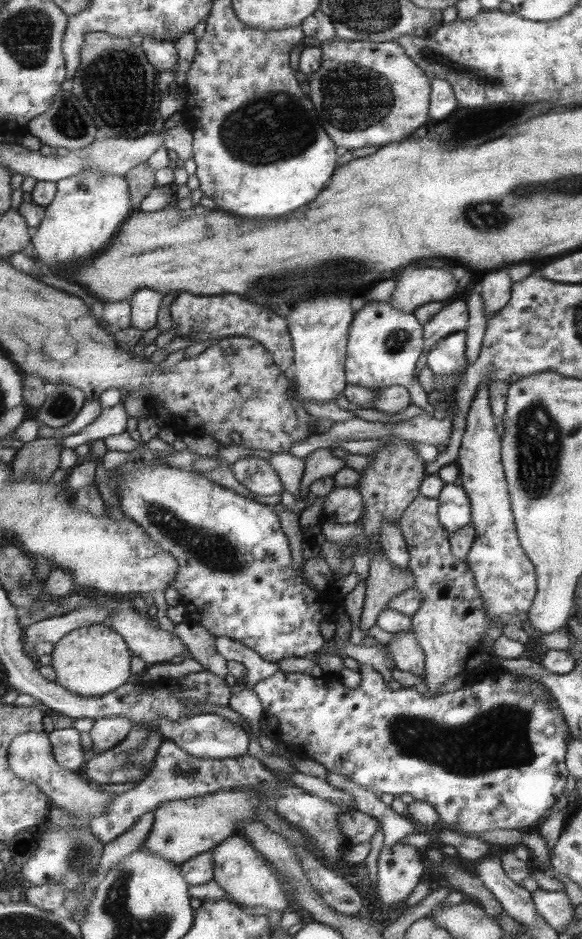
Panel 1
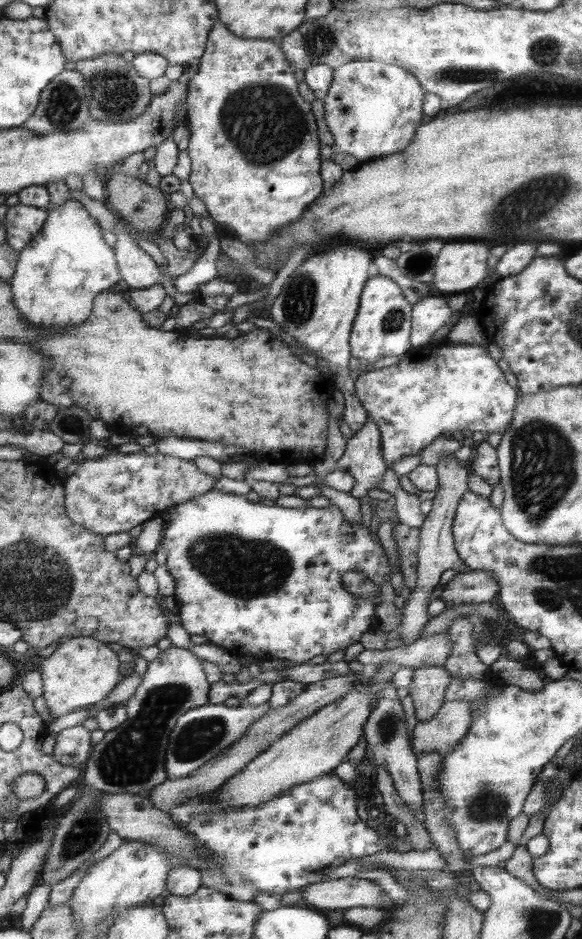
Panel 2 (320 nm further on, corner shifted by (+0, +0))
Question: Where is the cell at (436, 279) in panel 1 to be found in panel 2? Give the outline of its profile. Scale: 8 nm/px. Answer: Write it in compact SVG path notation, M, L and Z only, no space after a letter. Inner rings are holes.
M479 241L445 244L437 255L431 285L443 294L463 294L463 291L468 291L475 284L481 284L481 278L487 274L487 266L485 266L487 254L489 254L489 248Z

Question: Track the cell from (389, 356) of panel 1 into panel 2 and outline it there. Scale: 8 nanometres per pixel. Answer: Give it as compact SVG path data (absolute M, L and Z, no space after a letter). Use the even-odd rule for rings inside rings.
M375 274L371 275L362 290L362 300L359 302L358 316L355 317L353 328L351 329L351 356L358 358L359 363L372 363L382 356L401 356L409 351L409 314L411 306L407 304L402 290L398 284L389 277Z

